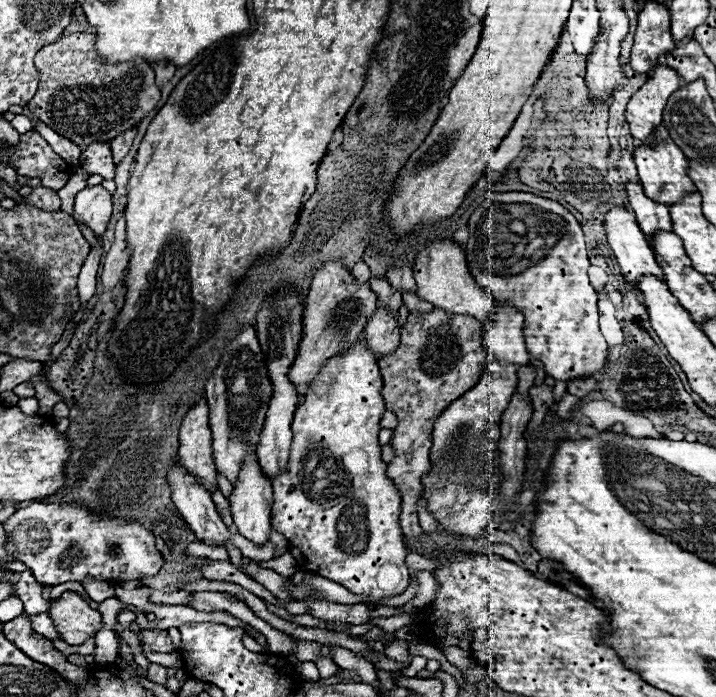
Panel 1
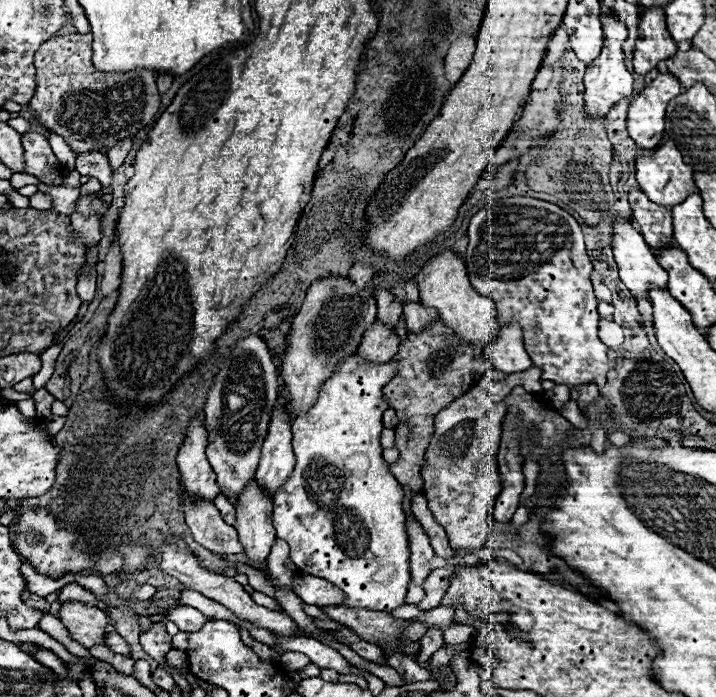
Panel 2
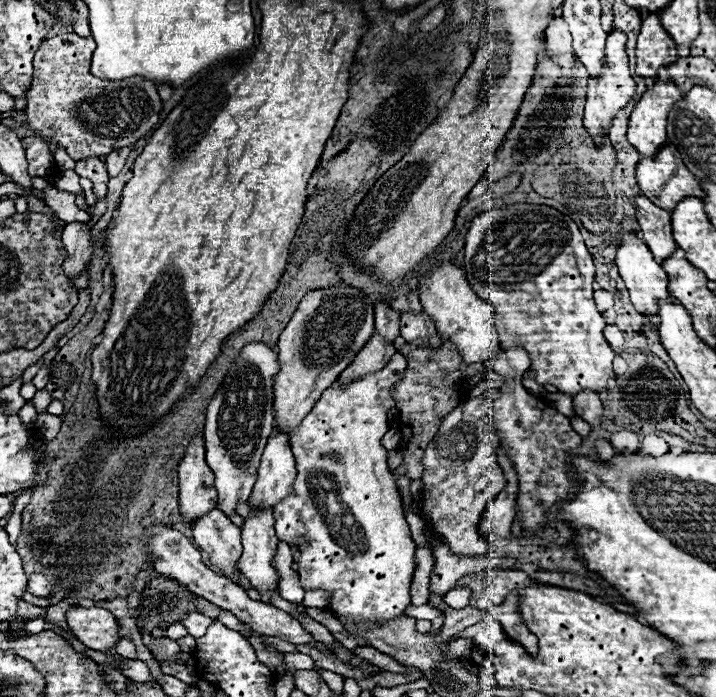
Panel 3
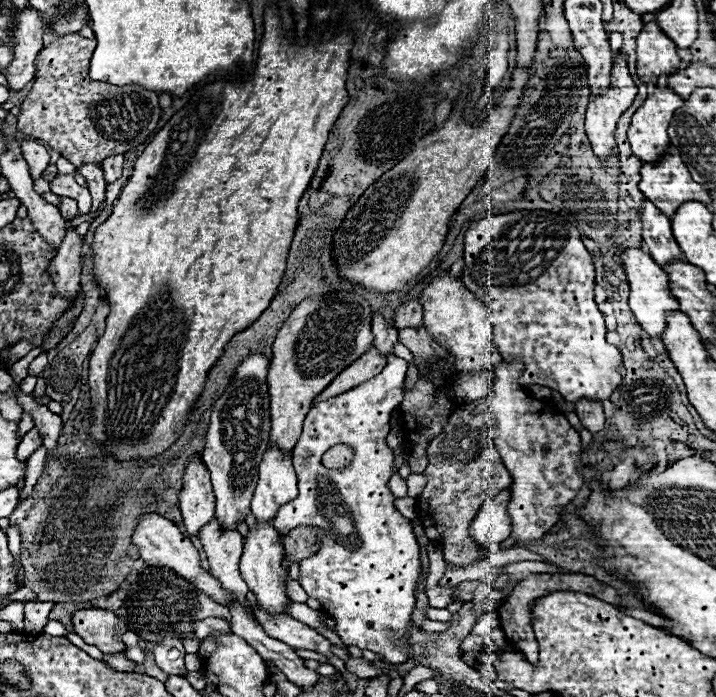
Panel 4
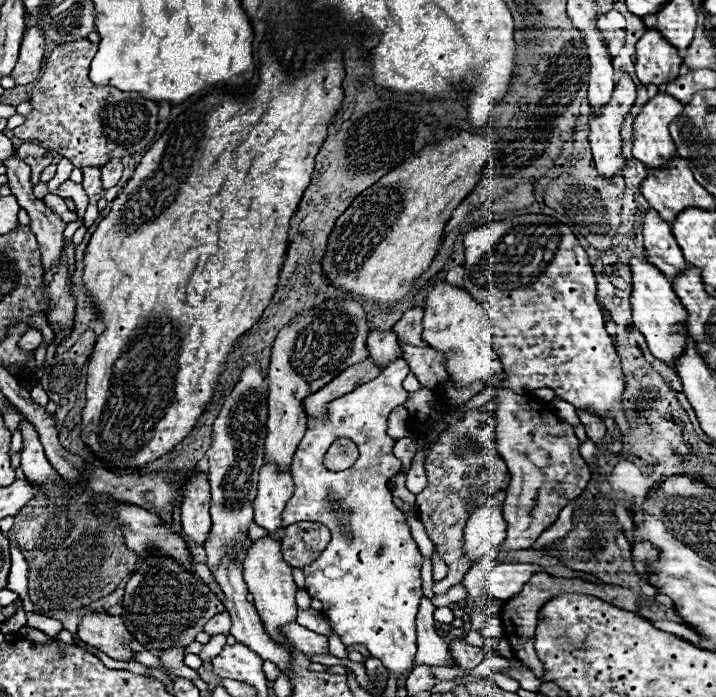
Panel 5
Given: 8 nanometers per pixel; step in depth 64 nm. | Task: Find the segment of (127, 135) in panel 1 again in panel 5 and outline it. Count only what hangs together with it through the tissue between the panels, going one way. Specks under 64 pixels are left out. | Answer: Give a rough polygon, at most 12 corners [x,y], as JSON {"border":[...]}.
{"border":[[112,158],[102,170],[102,186],[108,190],[122,176],[122,162]]}

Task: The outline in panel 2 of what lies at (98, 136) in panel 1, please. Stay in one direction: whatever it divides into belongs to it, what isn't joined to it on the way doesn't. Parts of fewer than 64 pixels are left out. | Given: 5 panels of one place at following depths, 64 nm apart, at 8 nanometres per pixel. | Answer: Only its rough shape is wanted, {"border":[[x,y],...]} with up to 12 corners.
{"border":[[92,34],[34,58],[38,126],[74,152],[154,122],[152,70],[98,72]]}

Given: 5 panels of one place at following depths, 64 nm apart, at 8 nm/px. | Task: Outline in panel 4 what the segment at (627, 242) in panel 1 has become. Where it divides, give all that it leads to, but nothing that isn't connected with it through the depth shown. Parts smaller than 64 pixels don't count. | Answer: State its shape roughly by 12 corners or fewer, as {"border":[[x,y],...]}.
{"border":[[644,246],[620,256],[638,324],[660,338],[678,308]]}

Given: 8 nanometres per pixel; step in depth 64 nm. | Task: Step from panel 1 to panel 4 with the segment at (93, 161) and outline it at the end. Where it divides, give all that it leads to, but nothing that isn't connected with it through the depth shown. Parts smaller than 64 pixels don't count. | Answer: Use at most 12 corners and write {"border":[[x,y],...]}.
{"border":[[84,164],[78,172],[88,182],[94,216],[106,196],[100,164]]}

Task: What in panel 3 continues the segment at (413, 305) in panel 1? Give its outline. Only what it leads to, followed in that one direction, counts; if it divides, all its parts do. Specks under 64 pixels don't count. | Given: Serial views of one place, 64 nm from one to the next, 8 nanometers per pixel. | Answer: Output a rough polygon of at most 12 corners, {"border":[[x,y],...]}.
{"border":[[404,312],[400,334],[406,342],[426,338],[438,344],[430,314]]}

